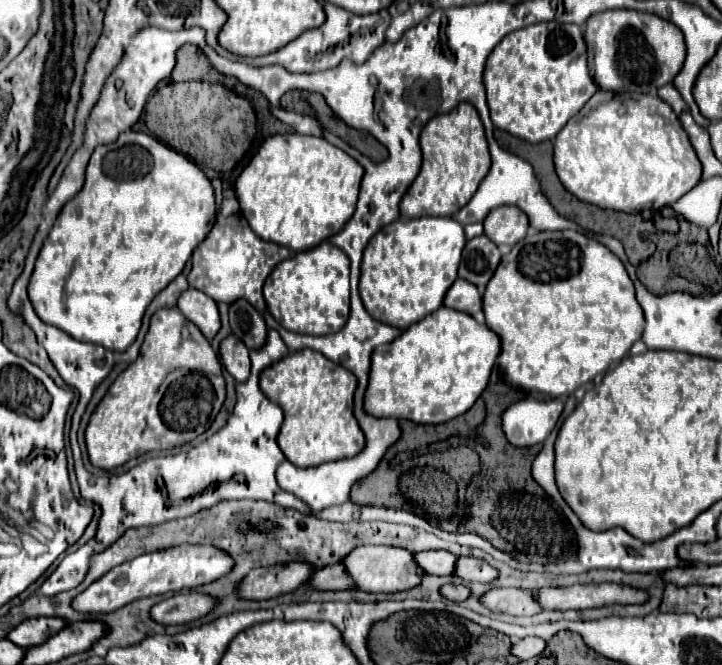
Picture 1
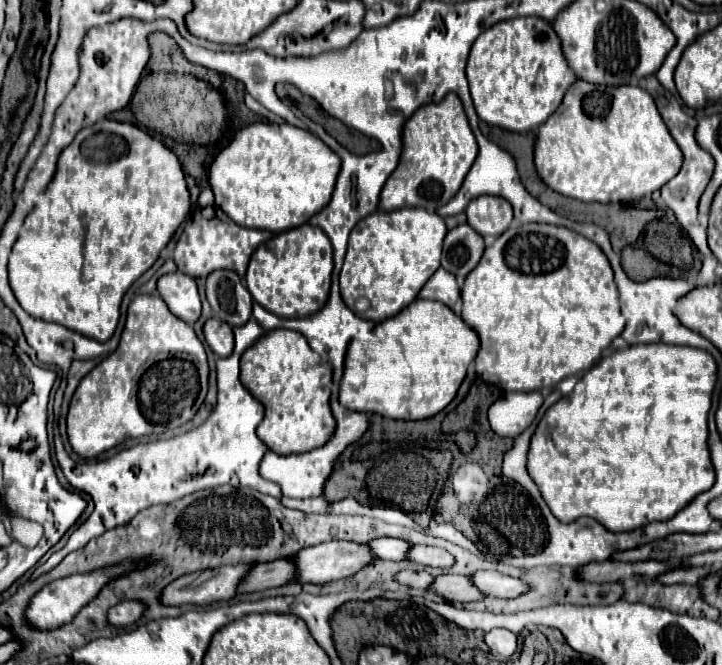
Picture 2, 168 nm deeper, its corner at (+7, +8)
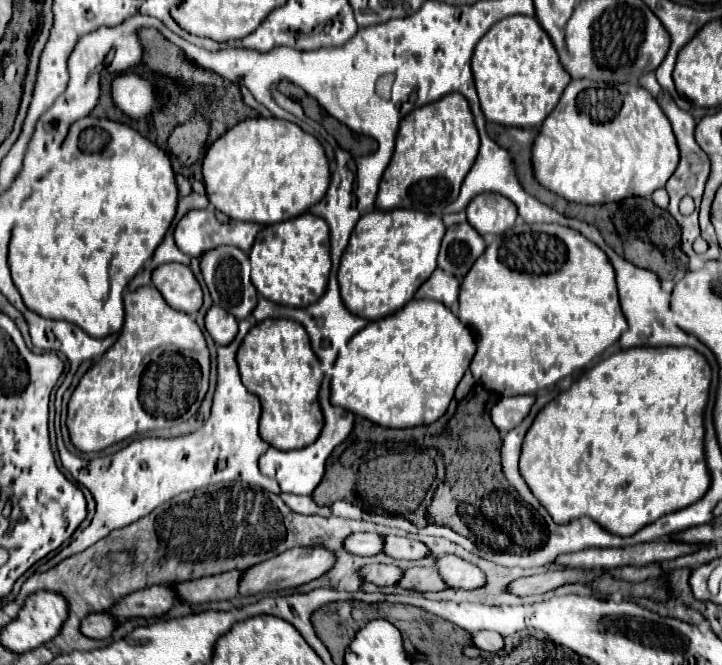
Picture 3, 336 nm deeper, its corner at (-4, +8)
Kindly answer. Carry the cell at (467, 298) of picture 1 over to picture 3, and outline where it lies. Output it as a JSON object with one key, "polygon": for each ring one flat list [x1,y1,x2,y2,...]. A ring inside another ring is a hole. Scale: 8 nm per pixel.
{"polygon":[[436,269,430,279,416,291,416,299,434,299,440,301,444,305,452,305,456,303,460,291,460,281,448,273,444,273,442,269]]}

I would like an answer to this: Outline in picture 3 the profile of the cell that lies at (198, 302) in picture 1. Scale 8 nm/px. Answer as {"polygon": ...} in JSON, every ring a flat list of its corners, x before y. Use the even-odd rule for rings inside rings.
{"polygon":[[166,263,156,267,156,271,152,273,152,285,176,311,192,315,202,307,202,287,186,265]]}

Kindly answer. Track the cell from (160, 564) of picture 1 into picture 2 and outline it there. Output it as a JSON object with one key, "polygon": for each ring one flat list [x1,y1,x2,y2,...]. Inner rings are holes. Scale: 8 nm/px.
{"polygon":[[125,563,125,565,117,565,113,569,101,569,97,573,85,573,85,575,69,575,69,577,63,577,63,579,57,579,57,581,51,581,49,585,45,585,41,591,37,591,27,609,25,609,25,621,31,629,37,629,37,631,51,631,51,629,57,629,69,621,73,621,73,617,79,613,79,609,83,605,87,605,95,595,97,595,97,589,101,589,101,585,105,585,105,581,109,581,109,577,117,577,129,569,133,569,135,565,133,563]]}

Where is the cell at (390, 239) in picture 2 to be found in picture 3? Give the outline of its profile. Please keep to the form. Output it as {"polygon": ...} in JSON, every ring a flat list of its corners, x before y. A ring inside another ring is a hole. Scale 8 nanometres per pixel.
{"polygon":[[392,209,364,215,352,231,338,271,340,293,348,311,374,321,402,309,438,267,436,261,444,233,442,219,432,213]]}

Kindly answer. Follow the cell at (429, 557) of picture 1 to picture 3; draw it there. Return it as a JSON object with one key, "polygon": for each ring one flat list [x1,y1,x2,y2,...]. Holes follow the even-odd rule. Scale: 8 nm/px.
{"polygon":[[354,533,346,539,346,549,356,555,378,555,384,553,384,537,378,533]]}

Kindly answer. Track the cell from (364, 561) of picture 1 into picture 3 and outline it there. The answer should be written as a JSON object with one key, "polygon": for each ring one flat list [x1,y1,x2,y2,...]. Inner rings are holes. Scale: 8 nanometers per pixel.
{"polygon":[[294,547,288,549,264,563,258,563,250,569,246,569,242,581,240,581,240,595,252,595,262,591,280,591,280,589,294,589,304,583,310,583,322,575,326,575,336,561,336,553,324,549,324,547]]}

